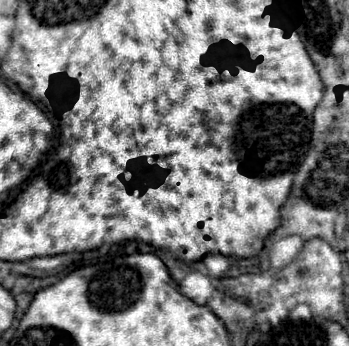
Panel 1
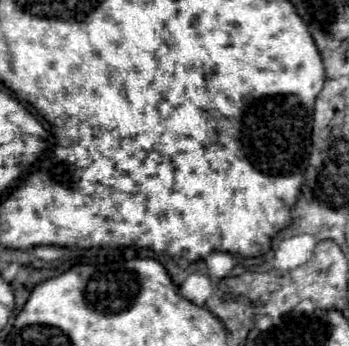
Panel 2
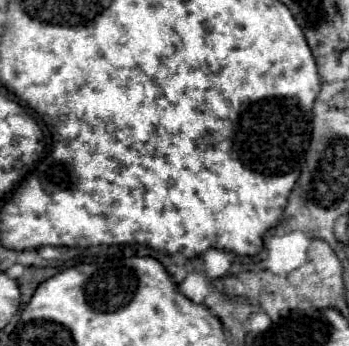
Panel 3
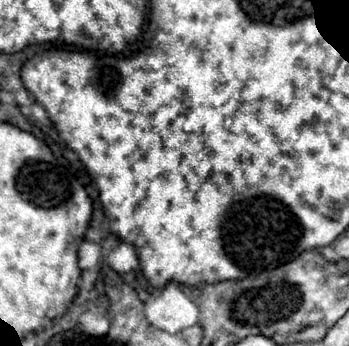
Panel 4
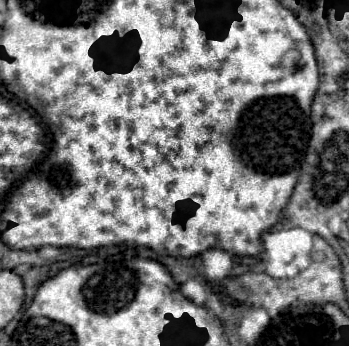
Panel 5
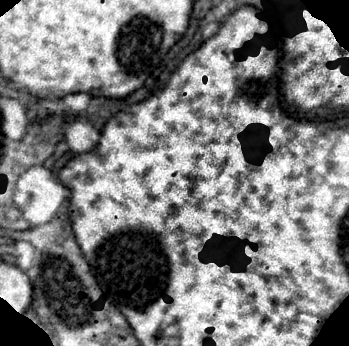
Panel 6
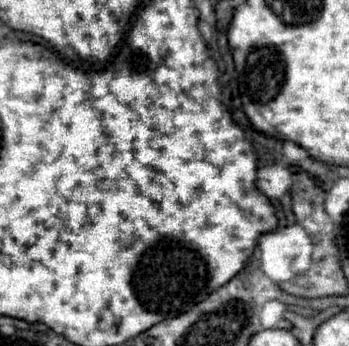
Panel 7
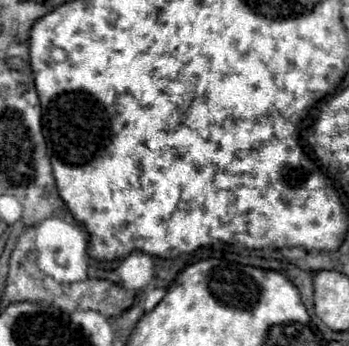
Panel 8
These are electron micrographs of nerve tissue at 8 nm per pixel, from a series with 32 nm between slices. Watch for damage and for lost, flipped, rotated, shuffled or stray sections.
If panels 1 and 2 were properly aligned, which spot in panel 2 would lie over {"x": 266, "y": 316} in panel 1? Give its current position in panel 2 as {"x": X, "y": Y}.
{"x": 266, "y": 312}

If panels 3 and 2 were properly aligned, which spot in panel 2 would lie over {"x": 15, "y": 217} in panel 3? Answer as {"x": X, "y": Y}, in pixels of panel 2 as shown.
{"x": 14, "y": 212}

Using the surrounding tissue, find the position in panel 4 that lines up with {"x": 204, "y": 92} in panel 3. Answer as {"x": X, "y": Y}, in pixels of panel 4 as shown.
{"x": 258, "y": 152}

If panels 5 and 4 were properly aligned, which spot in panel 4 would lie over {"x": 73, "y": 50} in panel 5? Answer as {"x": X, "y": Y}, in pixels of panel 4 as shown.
{"x": 220, "y": 20}

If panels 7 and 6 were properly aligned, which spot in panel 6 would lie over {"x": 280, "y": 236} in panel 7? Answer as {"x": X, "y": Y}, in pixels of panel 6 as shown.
{"x": 52, "y": 182}

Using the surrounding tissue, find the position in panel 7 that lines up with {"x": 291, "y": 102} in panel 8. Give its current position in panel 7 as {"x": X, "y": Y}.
{"x": 74, "y": 86}

